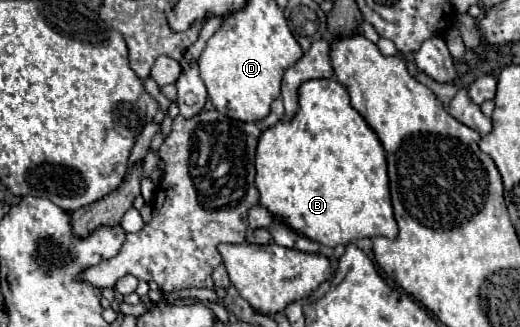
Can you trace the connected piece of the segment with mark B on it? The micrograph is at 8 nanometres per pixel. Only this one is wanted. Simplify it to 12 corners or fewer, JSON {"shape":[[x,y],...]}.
{"shape":[[335,78],[263,130],[261,206],[327,248],[395,238],[385,150]]}

